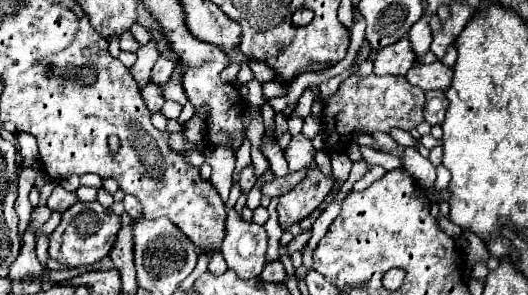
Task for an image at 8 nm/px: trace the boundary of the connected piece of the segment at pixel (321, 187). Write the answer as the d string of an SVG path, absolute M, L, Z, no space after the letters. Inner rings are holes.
M310 163L306 169L308 169L308 175L288 193L278 197L276 211L278 211L278 223L282 229L310 217L334 185L334 179L326 177L316 163Z

